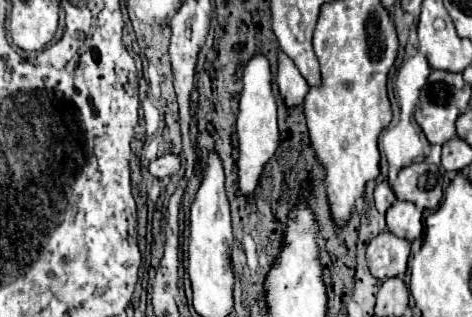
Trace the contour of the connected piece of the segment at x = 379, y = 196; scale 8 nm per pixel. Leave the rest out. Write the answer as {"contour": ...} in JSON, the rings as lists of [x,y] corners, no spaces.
{"contour":[[[383,180],[383,182],[379,182],[379,184],[375,186],[373,196],[375,196],[375,206],[377,206],[379,214],[385,214],[387,208],[397,200],[395,194],[393,194],[393,190],[391,190],[391,186],[387,184],[387,180]]]}

